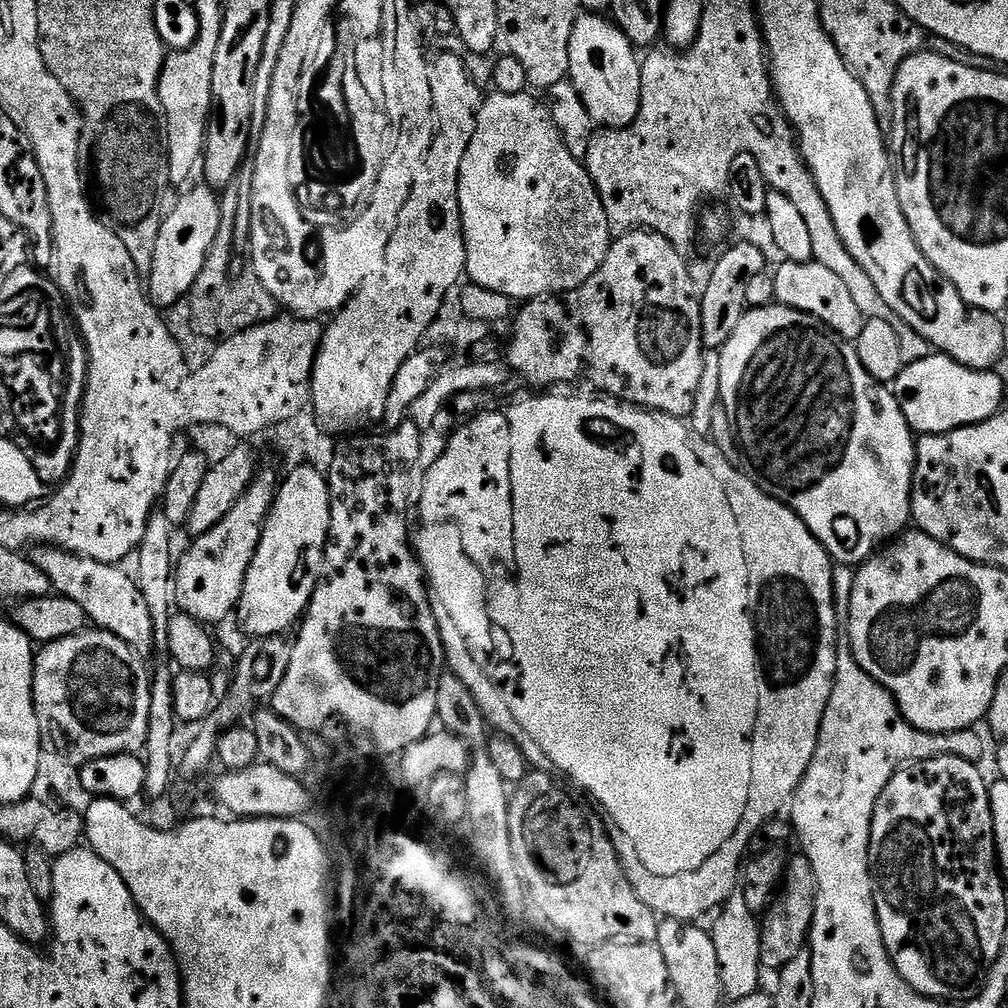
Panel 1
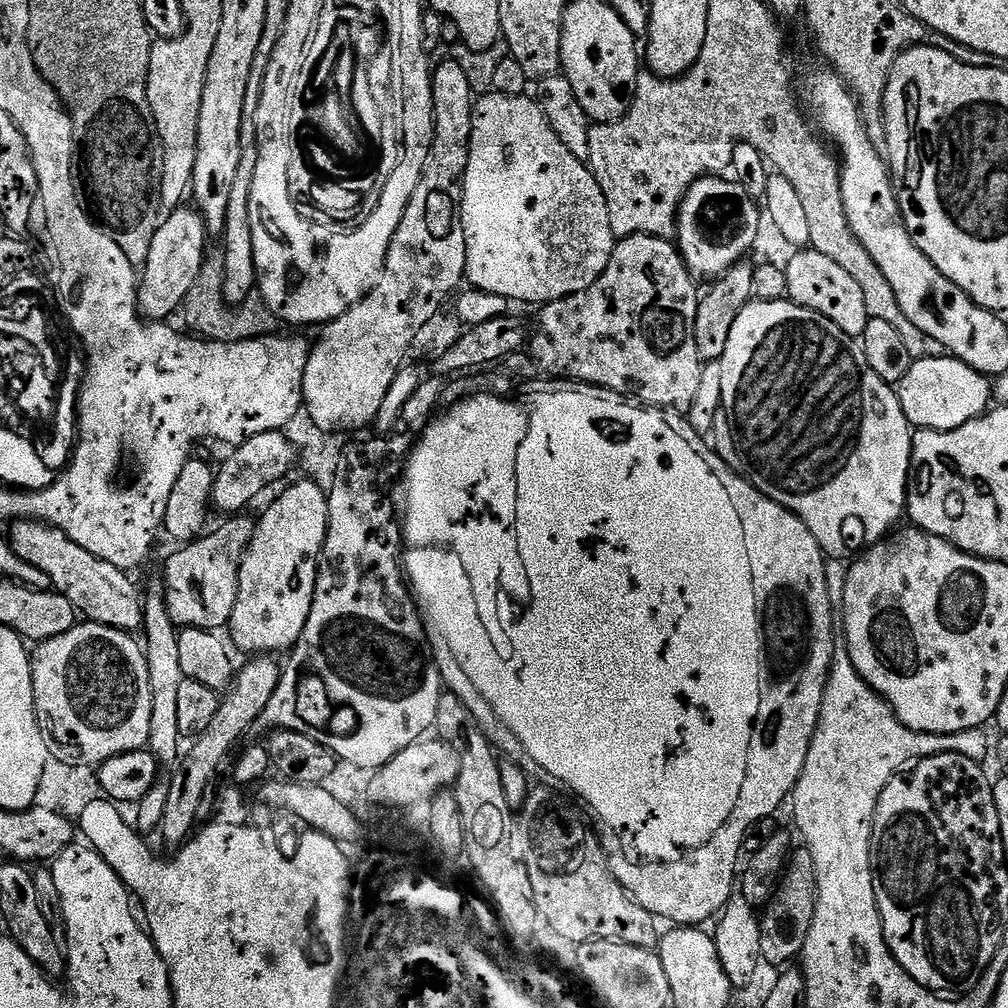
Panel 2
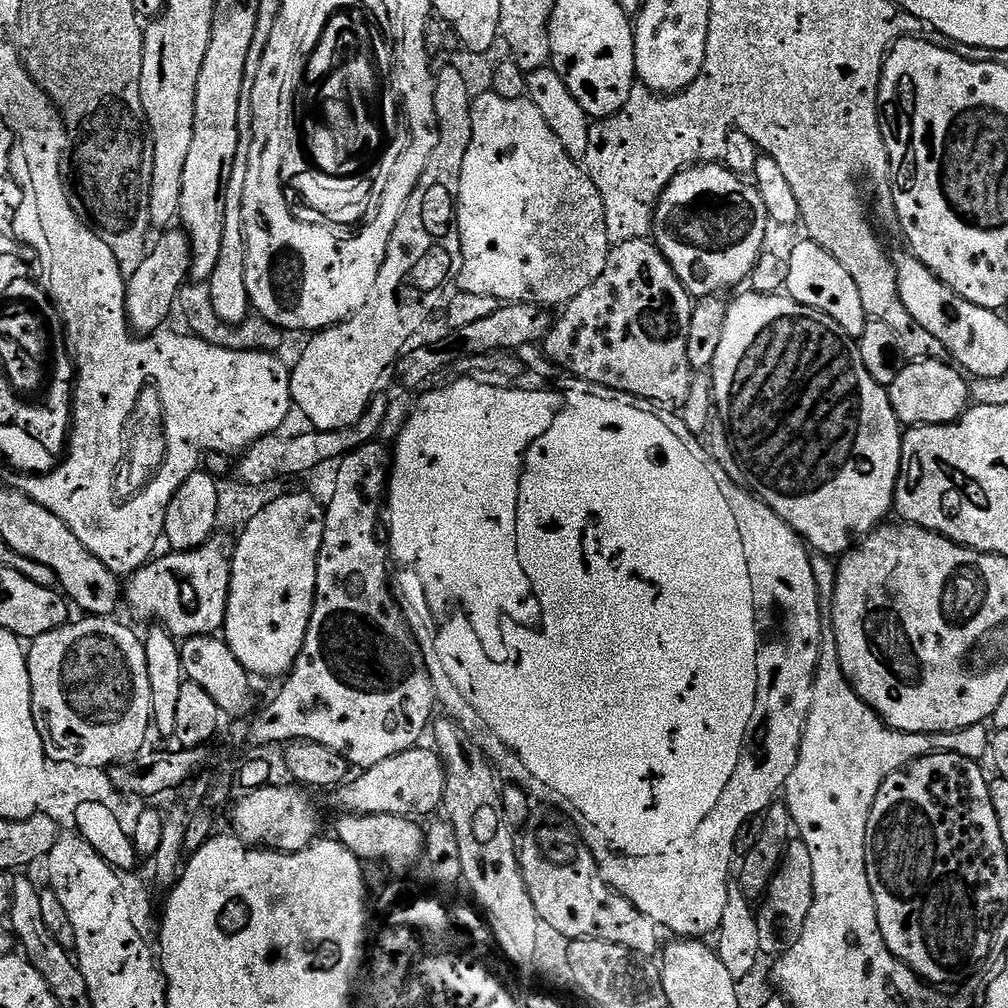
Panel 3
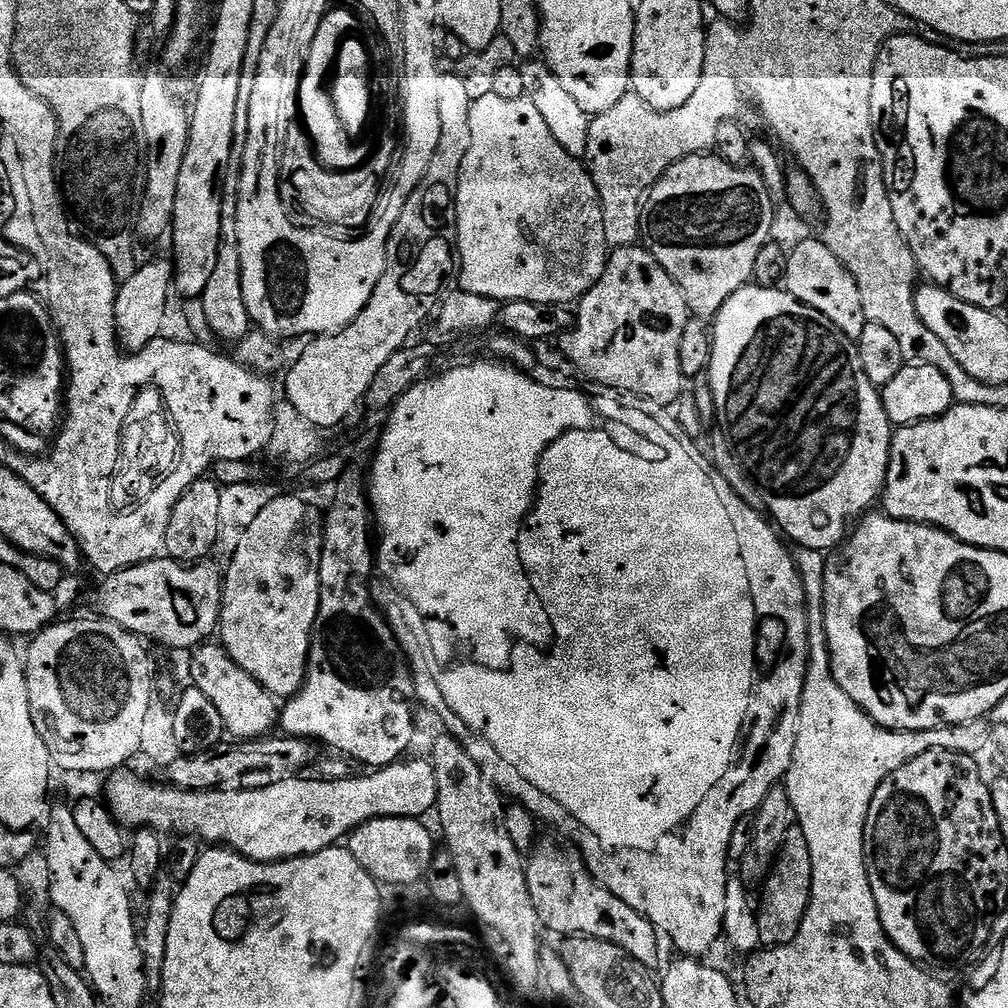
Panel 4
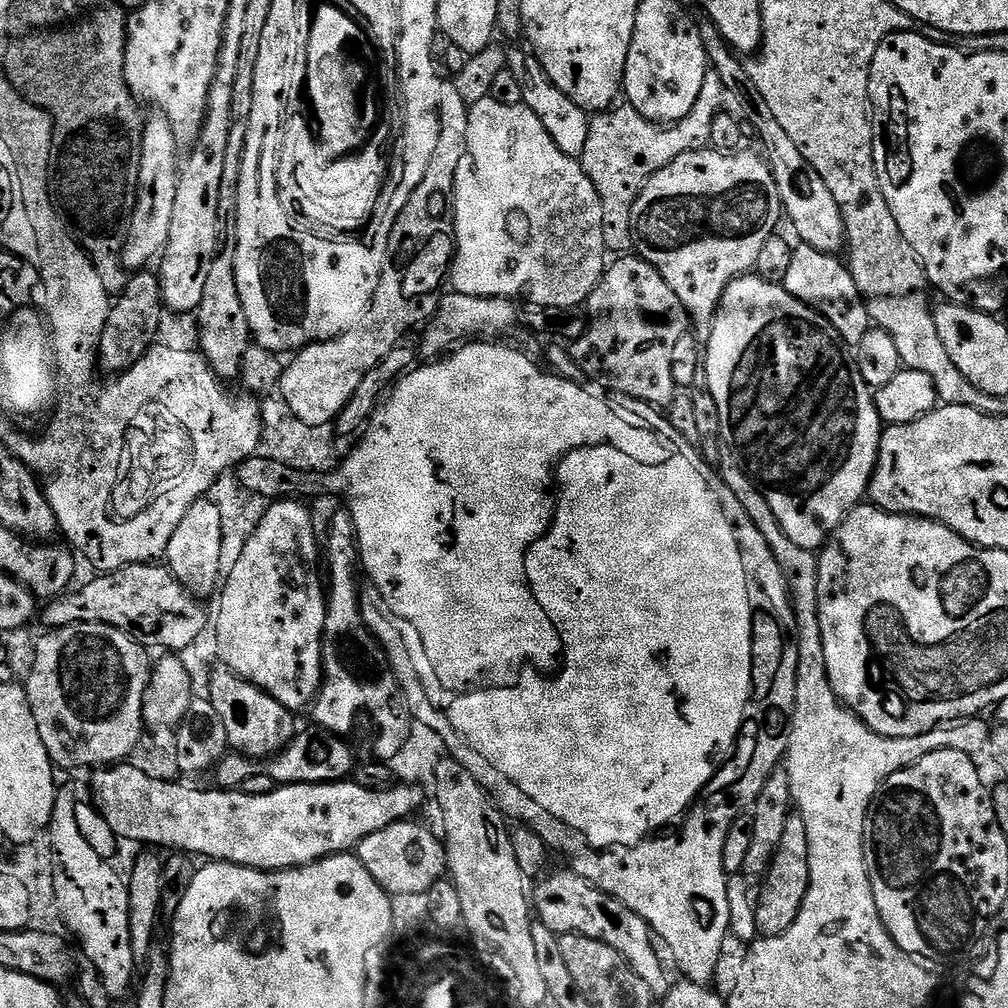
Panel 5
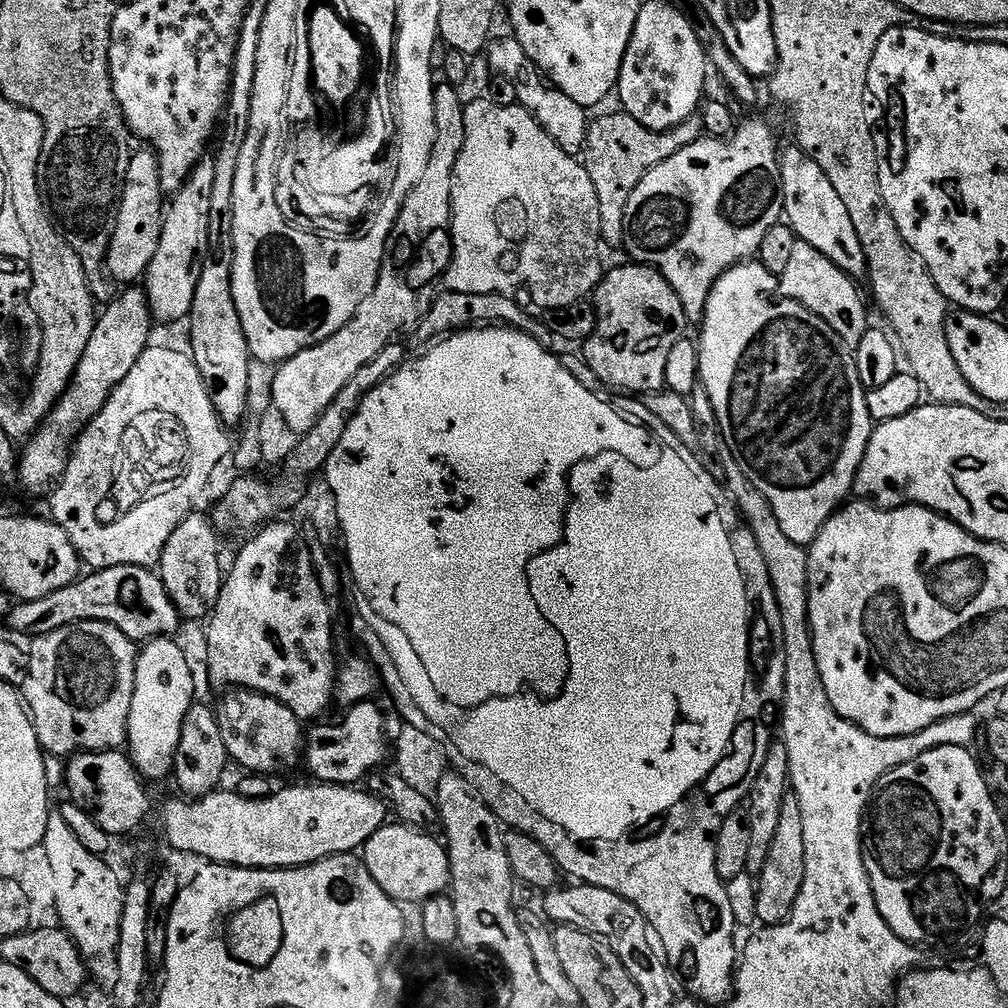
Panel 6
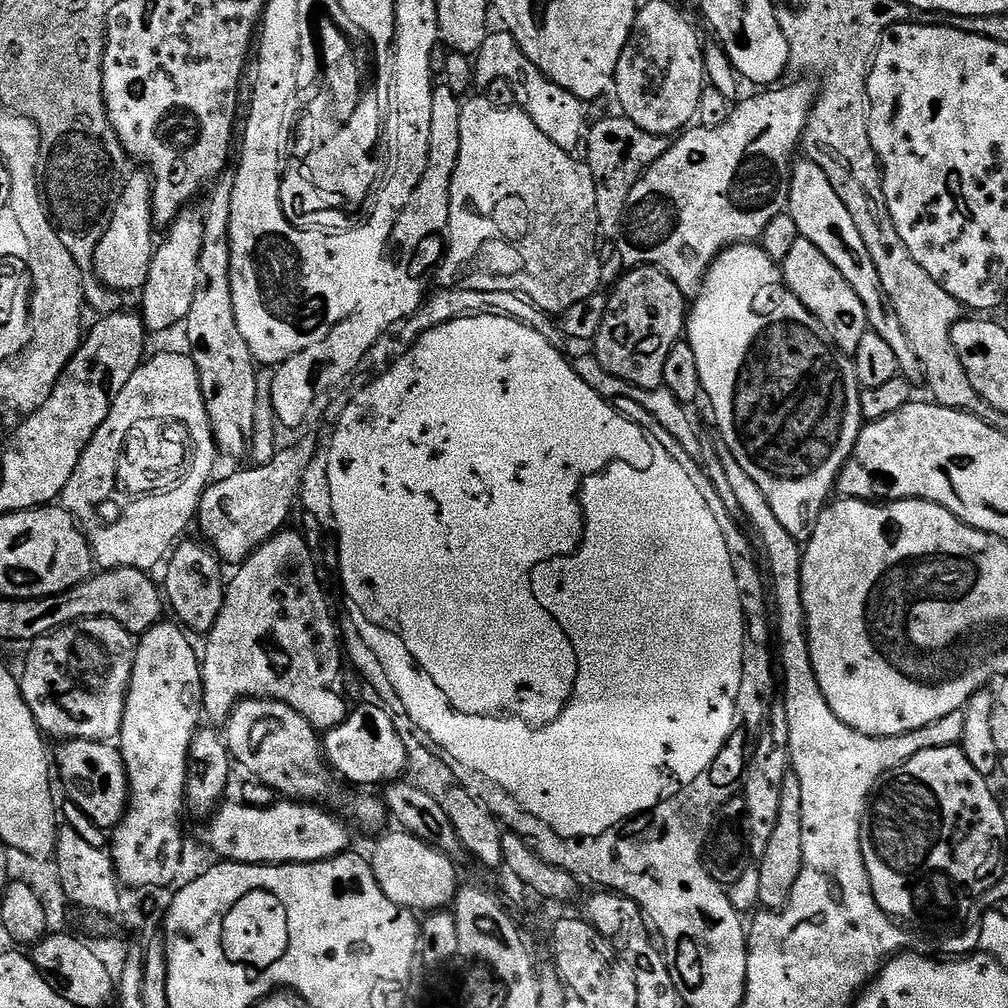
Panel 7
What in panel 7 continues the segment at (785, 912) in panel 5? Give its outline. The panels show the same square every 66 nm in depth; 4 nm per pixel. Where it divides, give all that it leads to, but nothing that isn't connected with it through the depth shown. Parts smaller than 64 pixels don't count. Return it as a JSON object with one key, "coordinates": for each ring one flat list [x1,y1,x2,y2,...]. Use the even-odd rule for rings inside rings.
{"coordinates":[[791,770,782,782,782,803,778,806,778,823,774,825,774,835,766,845,766,854,758,858,758,898,759,907,764,910,779,910,788,905,794,882,802,874,802,786,798,774]]}

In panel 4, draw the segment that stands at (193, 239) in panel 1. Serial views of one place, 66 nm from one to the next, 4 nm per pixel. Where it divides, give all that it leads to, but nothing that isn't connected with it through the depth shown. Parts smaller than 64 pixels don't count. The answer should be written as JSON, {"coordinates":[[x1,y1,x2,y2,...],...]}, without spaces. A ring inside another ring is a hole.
{"coordinates":[[171,259,141,263,130,279,123,281,116,290,116,338,125,353,141,352,150,342,161,339,162,318,174,292,174,264]]}

